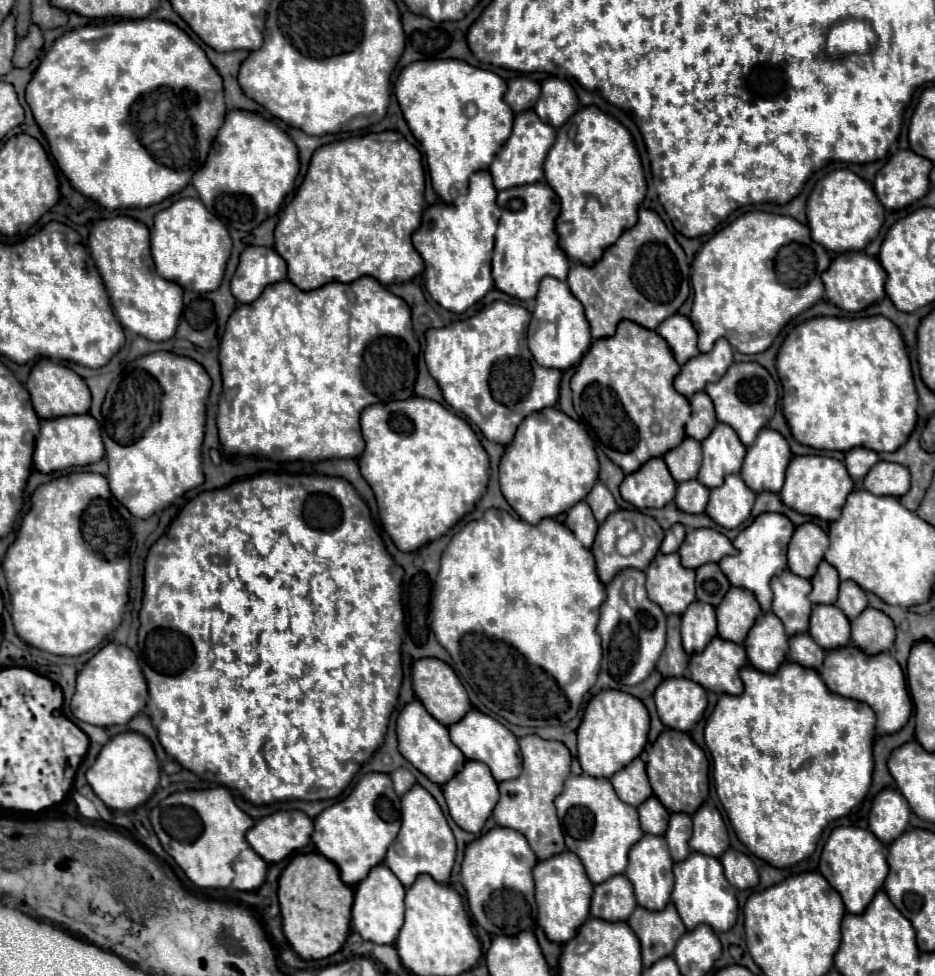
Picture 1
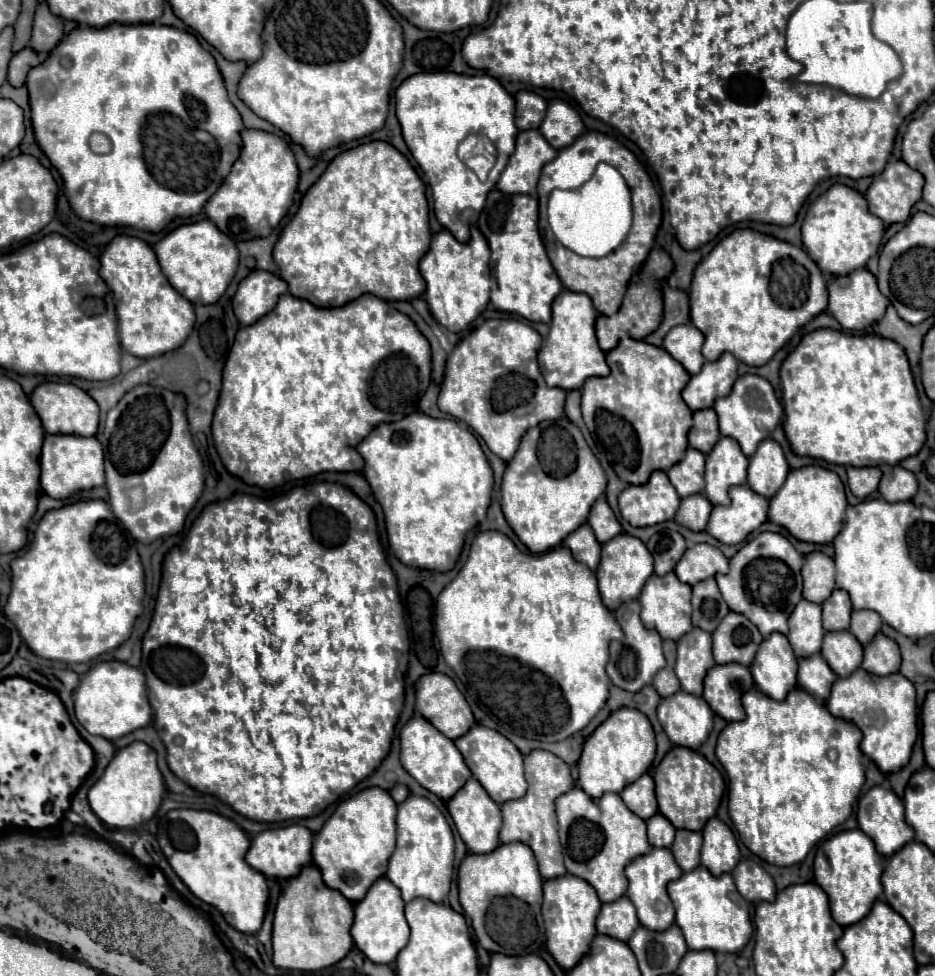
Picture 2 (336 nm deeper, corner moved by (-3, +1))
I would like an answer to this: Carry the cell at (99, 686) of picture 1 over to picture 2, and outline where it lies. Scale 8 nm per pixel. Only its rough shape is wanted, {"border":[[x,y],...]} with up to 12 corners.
{"border":[[97,663],[75,689],[77,721],[119,739],[151,723],[145,675]]}

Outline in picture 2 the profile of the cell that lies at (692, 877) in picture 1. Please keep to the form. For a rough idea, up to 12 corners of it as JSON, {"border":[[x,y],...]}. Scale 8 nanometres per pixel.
{"border":[[697,867],[667,893],[689,949],[739,953],[749,903]]}

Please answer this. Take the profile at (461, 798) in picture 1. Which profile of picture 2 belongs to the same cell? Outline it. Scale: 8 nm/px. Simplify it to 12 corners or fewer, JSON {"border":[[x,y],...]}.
{"border":[[469,779],[447,803],[471,853],[499,847],[501,811]]}

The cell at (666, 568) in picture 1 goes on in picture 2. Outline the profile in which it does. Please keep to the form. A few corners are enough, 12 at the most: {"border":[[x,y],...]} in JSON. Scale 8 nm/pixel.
{"border":[[651,575],[641,621],[677,641],[691,625],[691,587]]}

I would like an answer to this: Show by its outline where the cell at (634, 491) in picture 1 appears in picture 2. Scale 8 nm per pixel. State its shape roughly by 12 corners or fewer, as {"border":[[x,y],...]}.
{"border":[[663,471],[619,495],[633,527],[673,519],[679,495]]}

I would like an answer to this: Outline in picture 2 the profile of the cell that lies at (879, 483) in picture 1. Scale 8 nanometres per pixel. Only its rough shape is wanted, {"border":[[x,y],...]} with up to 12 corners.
{"border":[[895,465],[881,477],[879,493],[889,503],[911,501],[917,479]]}

